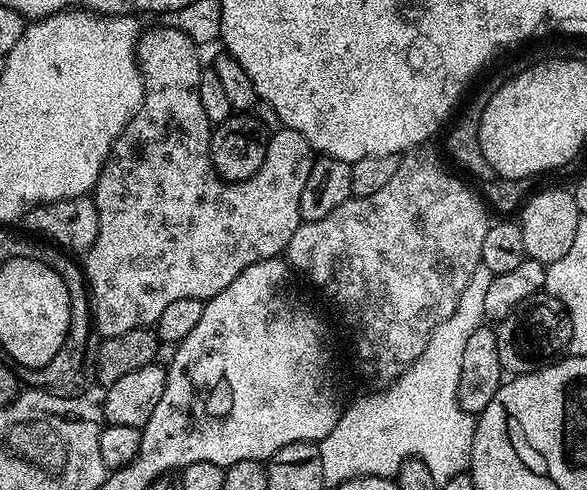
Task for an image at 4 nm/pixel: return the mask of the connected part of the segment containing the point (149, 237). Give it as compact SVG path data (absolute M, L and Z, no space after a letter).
M178 25L171 27L151 27L142 32L138 43L135 45L135 58L139 61L139 72L143 77L143 104L139 110L132 114L131 119L125 125L125 129L119 134L115 144L111 146L111 154L103 163L99 174L99 180L93 188L95 208L99 211L99 228L97 229L97 241L85 252L86 282L89 284L90 306L93 308L93 327L100 331L103 339L117 337L129 333L138 327L147 329L158 324L161 313L165 313L165 305L182 299L211 299L217 293L221 293L231 282L242 273L249 265L253 265L262 259L273 259L282 256L287 250L293 233L300 225L299 210L301 209L301 189L305 189L305 181L309 181L311 164L313 162L313 149L301 133L293 129L283 127L279 132L272 134L267 140L267 152L261 169L253 177L249 177L240 183L229 183L226 179L220 179L215 172L215 166L211 163L211 132L213 125L209 117L205 117L205 108L201 105L201 93L199 92L199 64L200 48L188 37Z

